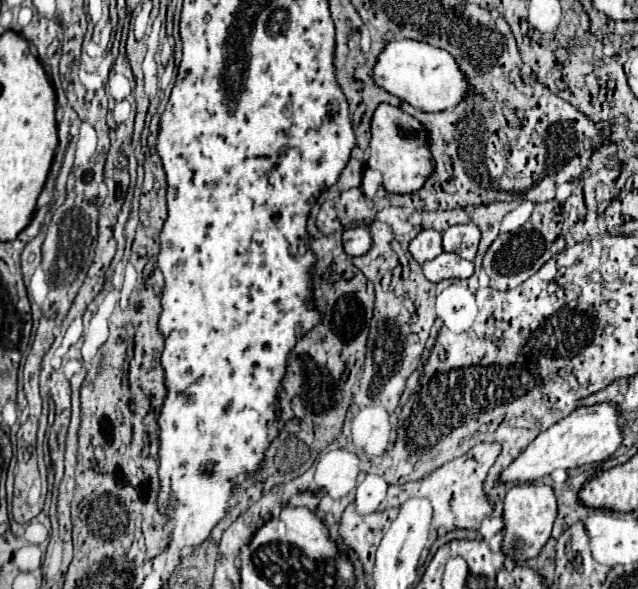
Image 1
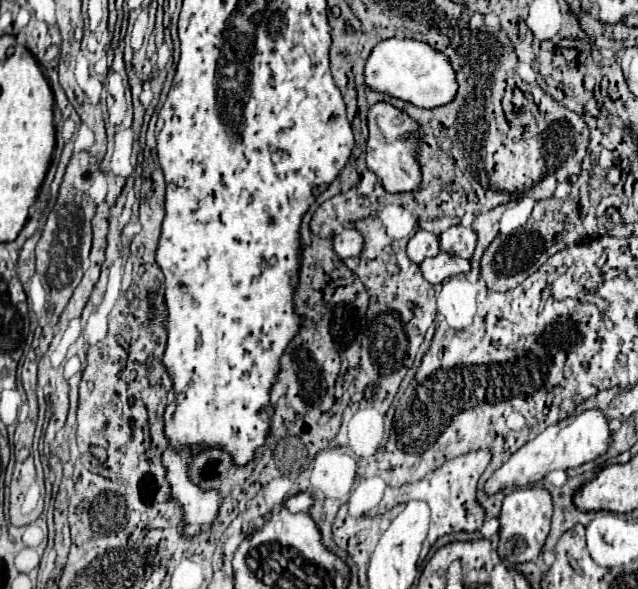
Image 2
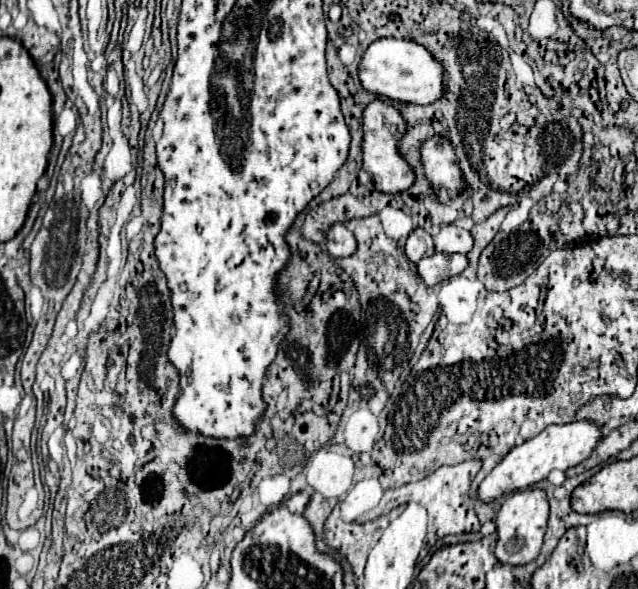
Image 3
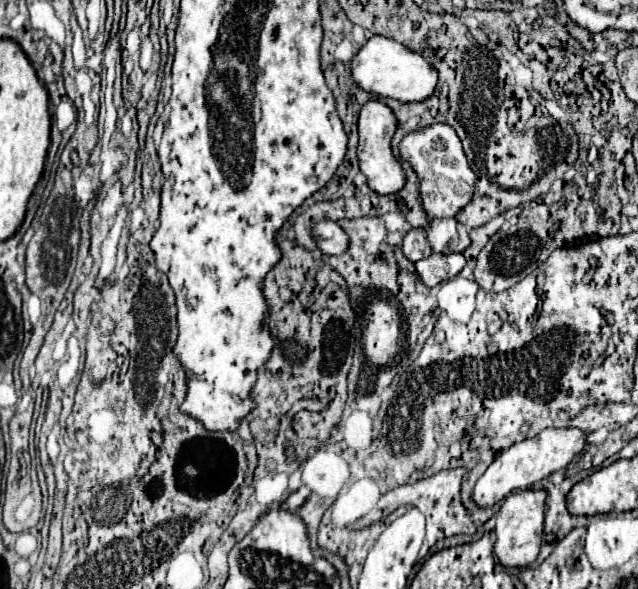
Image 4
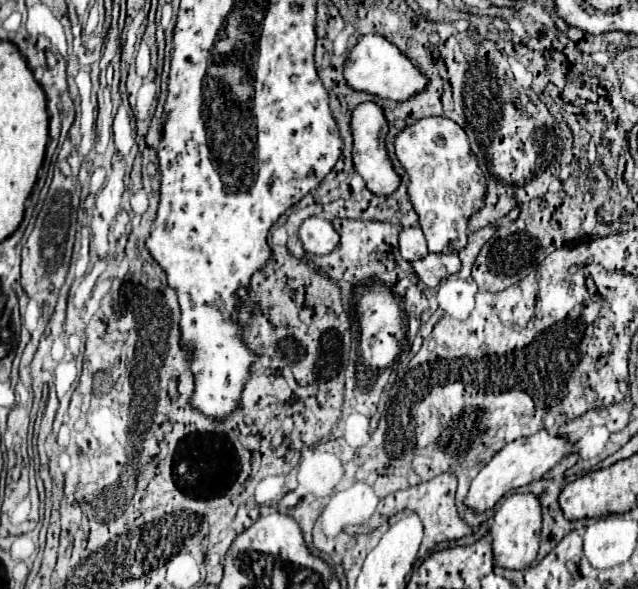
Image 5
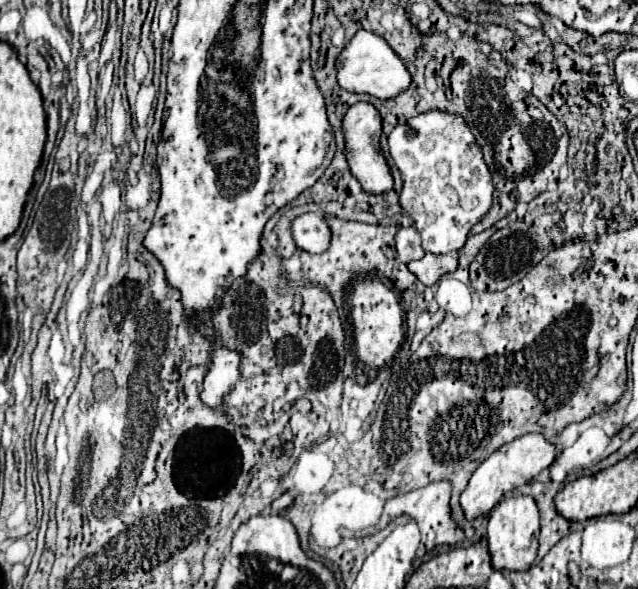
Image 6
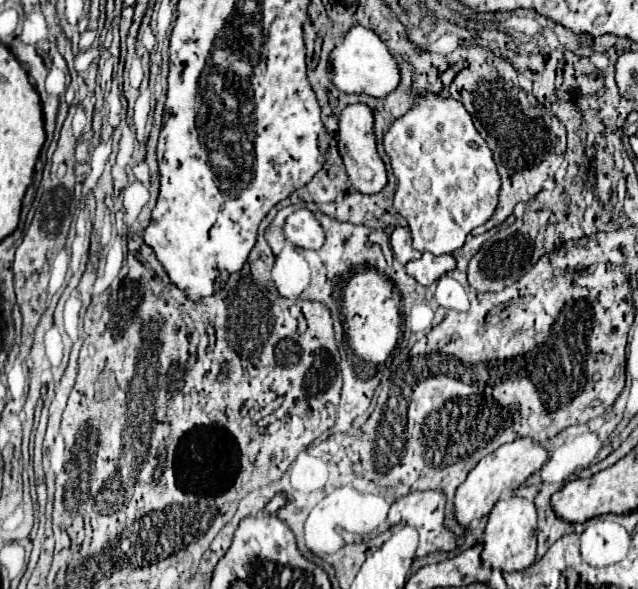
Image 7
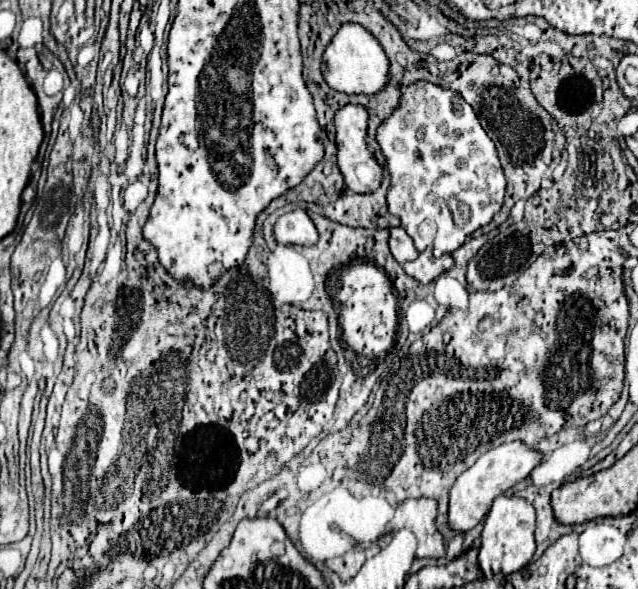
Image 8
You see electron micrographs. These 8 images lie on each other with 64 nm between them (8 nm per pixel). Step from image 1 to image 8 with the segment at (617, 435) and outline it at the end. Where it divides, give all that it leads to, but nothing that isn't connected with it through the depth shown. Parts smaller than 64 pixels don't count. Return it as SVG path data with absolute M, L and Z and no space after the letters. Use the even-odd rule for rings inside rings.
M510 442L510 444L502 444L496 446L492 450L488 450L486 454L482 454L468 470L464 470L454 486L450 488L450 504L448 504L448 526L454 532L468 532L470 528L474 528L484 514L488 512L488 508L492 506L492 500L496 496L500 496L504 490L512 488L514 484L522 482L540 462L540 452L528 448L526 444L520 442Z

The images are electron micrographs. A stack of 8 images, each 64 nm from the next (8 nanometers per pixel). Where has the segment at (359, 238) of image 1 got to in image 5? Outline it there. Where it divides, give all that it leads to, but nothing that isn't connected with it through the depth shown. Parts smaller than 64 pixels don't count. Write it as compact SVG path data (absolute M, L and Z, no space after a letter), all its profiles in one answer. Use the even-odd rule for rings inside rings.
M310 216L298 228L300 242L308 254L328 254L338 244L336 230L324 218Z

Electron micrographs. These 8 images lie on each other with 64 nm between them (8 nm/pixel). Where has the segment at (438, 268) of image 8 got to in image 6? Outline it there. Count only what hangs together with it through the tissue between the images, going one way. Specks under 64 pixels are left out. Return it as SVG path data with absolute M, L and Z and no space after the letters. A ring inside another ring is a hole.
M426 252L422 260L410 262L408 270L424 284L424 286L432 286L436 284L444 274L454 272L458 268L458 254L450 252L450 254L432 254Z

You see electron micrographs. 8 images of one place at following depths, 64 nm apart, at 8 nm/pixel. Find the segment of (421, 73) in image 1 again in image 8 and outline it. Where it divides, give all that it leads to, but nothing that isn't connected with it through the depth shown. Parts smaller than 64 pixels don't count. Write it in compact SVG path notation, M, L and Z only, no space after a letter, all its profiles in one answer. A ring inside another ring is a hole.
M342 24L330 44L326 46L324 54L324 80L330 88L344 92L344 94L376 94L388 82L388 58L376 38L360 24Z

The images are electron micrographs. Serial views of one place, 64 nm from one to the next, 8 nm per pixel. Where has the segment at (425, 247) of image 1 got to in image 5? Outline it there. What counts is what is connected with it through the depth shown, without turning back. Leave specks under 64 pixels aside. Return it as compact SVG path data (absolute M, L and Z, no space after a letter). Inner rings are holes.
M404 228L398 238L400 238L400 254L404 260L414 262L422 260L428 254L428 248L424 244L424 234L420 232L420 228Z

